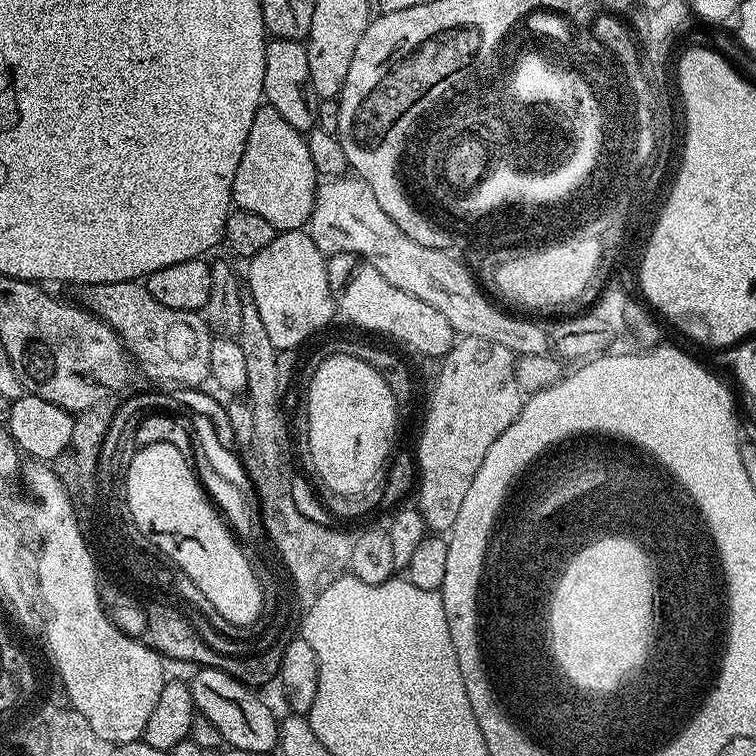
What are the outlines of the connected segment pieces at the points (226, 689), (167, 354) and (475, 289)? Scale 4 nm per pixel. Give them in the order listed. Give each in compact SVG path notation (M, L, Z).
M200 668L197 676L190 680L192 701L196 703L197 713L205 716L214 726L218 726L218 734L222 734L224 744L228 748L246 750L249 754L268 752L277 747L280 739L278 716L275 716L253 689L247 688L230 674L213 668Z
M135 280L114 282L113 284L85 284L79 289L79 303L98 318L102 318L120 335L120 340L128 349L135 367L144 372L152 380L165 380L171 386L200 386L210 376L210 346L213 331L208 321L200 312L186 310L170 310L170 306L162 306L158 298L148 293L143 283Z
M345 175L331 177L323 181L316 189L314 210L308 219L306 231L312 237L318 250L325 254L349 252L366 260L398 290L422 298L434 310L439 310L450 322L453 333L464 331L461 337L471 332L480 332L480 338L506 346L517 357L545 355L550 336L540 324L532 320L523 320L520 316L511 316L500 308L495 308L484 297L476 280L451 256L451 251L430 246L418 246L414 238L406 238L402 230L382 210L369 184L357 176Z

